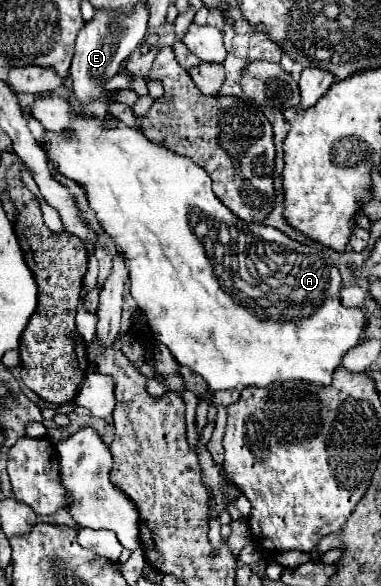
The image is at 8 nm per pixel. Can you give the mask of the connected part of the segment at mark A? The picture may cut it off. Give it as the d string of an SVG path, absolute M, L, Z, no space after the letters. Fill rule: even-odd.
M37 96L35 102L31 104L31 116L41 122L41 126L45 128L45 136L43 136L43 144L45 144L45 152L49 156L49 164L59 172L63 174L65 178L77 182L85 194L87 194L87 202L89 202L89 208L95 212L101 228L105 234L111 236L113 244L117 246L121 258L125 260L127 264L127 270L129 270L129 284L131 284L131 296L133 300L137 302L137 308L141 312L145 312L147 316L147 324L151 328L151 332L155 334L155 338L165 344L173 358L181 364L181 366L187 366L191 368L193 372L197 372L205 382L207 382L207 394L203 394L203 398L199 398L199 404L197 404L197 412L195 412L195 426L197 426L197 454L199 454L199 466L201 466L201 480L203 480L203 486L209 490L209 494L213 496L213 518L209 520L209 540L213 544L213 548L219 548L223 538L221 538L221 524L219 524L219 516L227 510L225 506L225 496L223 496L223 482L225 482L225 474L223 474L223 468L219 464L213 462L209 450L205 444L199 442L199 436L201 436L201 430L207 426L207 418L201 418L207 414L209 406L211 406L211 398L215 392L219 390L241 390L241 388L247 388L247 386L267 386L271 382L285 382L285 380L307 380L307 382L315 382L319 386L329 386L331 384L331 374L333 370L341 364L341 356L351 350L353 346L357 346L357 342L361 340L361 334L363 334L363 328L365 328L365 314L359 310L359 308L345 308L339 300L339 288L341 288L341 276L335 268L333 262L325 260L325 258L319 258L317 256L317 246L311 246L311 244L299 244L291 238L287 238L283 232L271 228L271 226L265 226L265 224L247 224L243 220L239 220L235 214L231 214L229 208L225 208L219 198L213 194L211 190L211 178L205 170L201 170L197 164L193 164L189 158L185 156L179 156L175 154L173 150L161 146L161 144L155 144L151 140L147 140L147 136L137 130L137 128L131 128L123 122L115 124L113 128L107 128L103 120L95 118L95 116L85 116L85 114L77 114L69 100L67 98L61 98L61 96Z

